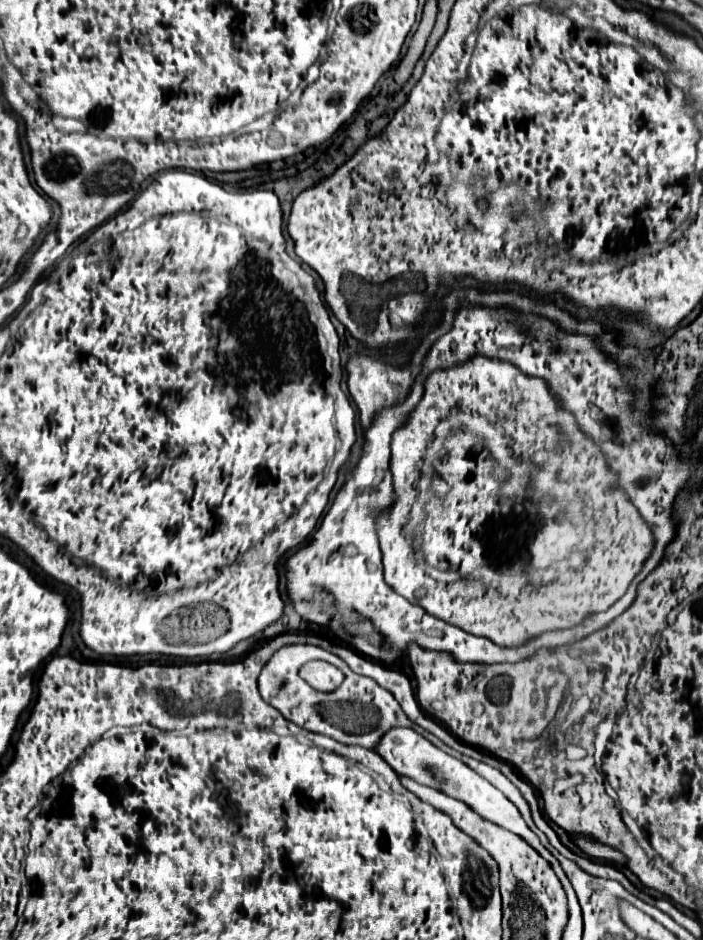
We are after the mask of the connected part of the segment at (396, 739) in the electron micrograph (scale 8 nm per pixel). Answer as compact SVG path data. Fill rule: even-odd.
M394 727L394 729L390 729L390 731L382 737L382 743L380 743L380 747L378 747L378 753L380 753L380 757L382 757L396 773L402 773L402 775L406 775L406 777L410 777L410 779L414 779L414 781L418 781L418 783L422 783L422 785L440 789L440 791L444 791L446 795L450 795L450 797L454 797L454 799L458 799L458 801L464 801L468 807L472 807L472 809L474 809L478 815L482 815L484 819L488 819L488 821L492 821L492 823L504 827L504 829L508 829L508 831L520 835L524 841L528 841L528 843L554 867L554 873L556 873L556 877L560 879L560 883L562 883L562 887L564 887L564 891L566 891L566 895L568 895L568 907L570 907L570 919L568 919L568 923L578 923L580 905L578 905L576 893L574 893L574 889L572 889L568 877L564 875L560 863L558 863L556 857L540 843L540 839L528 829L528 825L524 823L520 811L518 811L494 785L490 785L484 777L480 777L478 773L474 773L468 765L464 765L464 763L458 761L456 757L452 757L452 755L440 751L440 749L434 747L430 741L426 741L422 735L418 735L418 733L414 733L412 729L406 729L406 727Z

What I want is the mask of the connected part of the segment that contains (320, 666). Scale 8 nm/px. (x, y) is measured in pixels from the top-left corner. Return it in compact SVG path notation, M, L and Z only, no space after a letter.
M310 661L300 669L300 675L310 687L316 687L316 691L330 691L330 671L340 671L334 665L326 661Z

